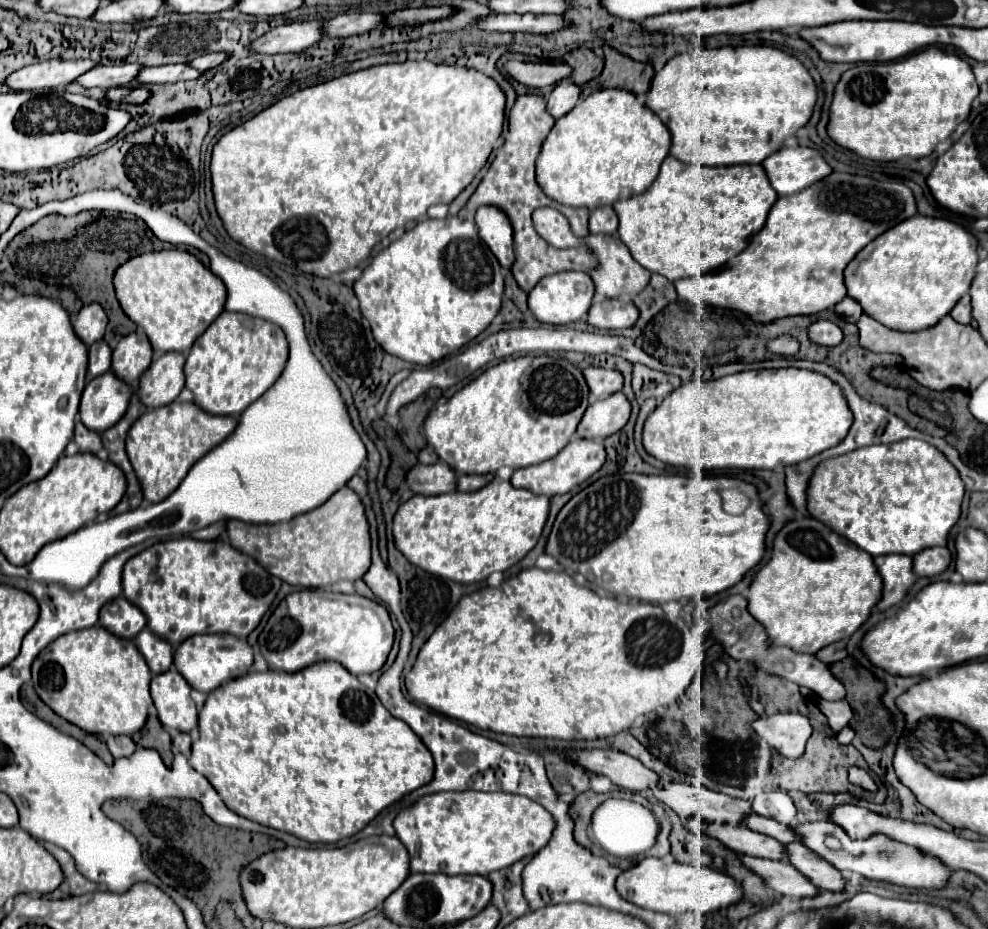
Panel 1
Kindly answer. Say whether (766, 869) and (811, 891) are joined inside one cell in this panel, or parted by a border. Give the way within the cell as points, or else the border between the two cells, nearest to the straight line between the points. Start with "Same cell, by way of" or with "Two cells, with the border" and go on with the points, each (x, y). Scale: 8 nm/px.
Same cell, by way of (789, 884)

